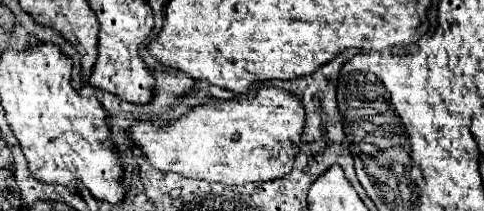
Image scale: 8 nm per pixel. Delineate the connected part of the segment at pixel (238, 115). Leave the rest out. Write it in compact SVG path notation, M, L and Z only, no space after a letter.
M263 88L257 98L211 100L205 106L193 108L167 128L145 122L135 124L127 134L157 170L241 186L249 182L271 182L289 174L301 150L303 126L305 108L301 106L301 98L281 88Z

